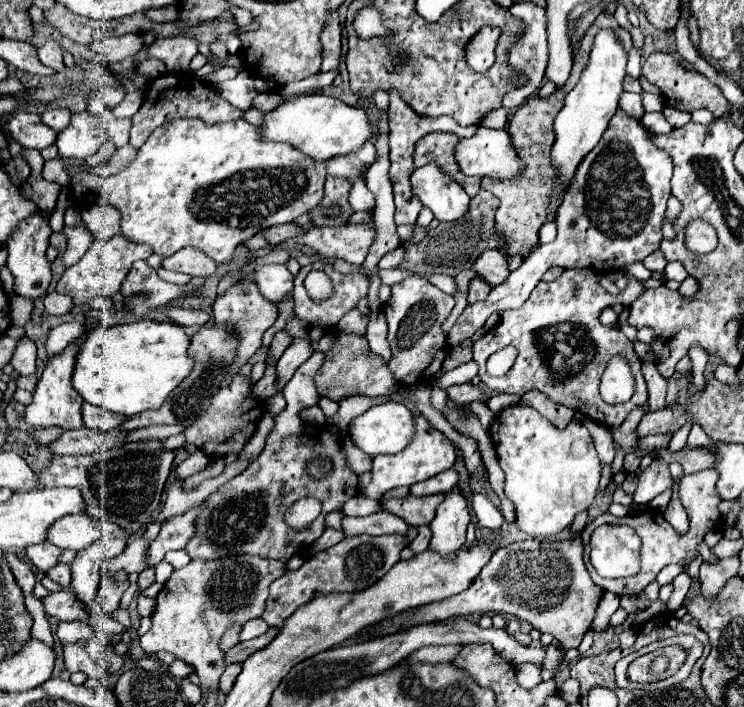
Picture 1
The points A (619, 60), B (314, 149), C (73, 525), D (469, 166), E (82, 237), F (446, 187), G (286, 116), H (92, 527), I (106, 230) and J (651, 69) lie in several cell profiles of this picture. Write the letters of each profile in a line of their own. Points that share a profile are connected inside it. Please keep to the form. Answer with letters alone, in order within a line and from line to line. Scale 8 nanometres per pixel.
A
B G
C H
D
E
F
I
J

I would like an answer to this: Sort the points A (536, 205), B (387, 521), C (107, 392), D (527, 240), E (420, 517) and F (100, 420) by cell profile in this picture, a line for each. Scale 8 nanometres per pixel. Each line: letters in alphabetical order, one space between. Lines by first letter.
A D
B
C
E
F

